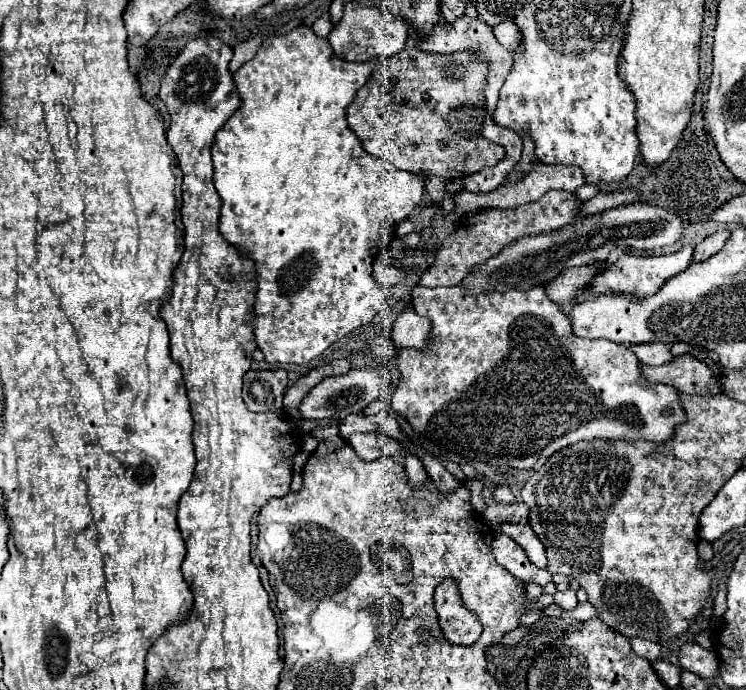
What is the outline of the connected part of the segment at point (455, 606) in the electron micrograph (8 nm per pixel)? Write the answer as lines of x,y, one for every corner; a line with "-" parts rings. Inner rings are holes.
446,579
434,591
434,609
438,613
440,629
452,643
470,645
482,633
482,623
460,605
458,587
452,579

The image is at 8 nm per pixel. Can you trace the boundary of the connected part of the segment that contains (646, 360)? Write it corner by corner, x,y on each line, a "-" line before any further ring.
646,343
646,345
632,345
630,347
634,351
634,355
638,357
640,363
644,365
664,365
668,361
672,361
672,353
670,353
670,345
662,345
662,343

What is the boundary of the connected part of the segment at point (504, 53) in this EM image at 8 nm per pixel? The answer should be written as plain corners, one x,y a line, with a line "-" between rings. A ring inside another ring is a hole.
462,15
462,17
456,19
456,23
450,25
450,27
446,27
444,21
440,21
438,27
434,27
434,31
432,31
426,39
416,39
414,45
416,45
418,49
422,49
422,51
430,51
430,53
442,55
468,51
468,53
478,55
480,61
488,63
488,65
490,65
490,73
488,73
488,77
486,77
486,85
484,85
482,93
484,93
484,97
486,97
486,107
488,107
488,111
490,111
490,115
492,115
492,111
494,111
494,107
496,107
498,91
500,91
500,87
502,87
506,75
510,73
512,55
510,55
510,51
508,51
506,47
502,47
502,45
496,41
496,37
494,37
494,33
490,31
490,27
482,25
480,19
470,19
470,17

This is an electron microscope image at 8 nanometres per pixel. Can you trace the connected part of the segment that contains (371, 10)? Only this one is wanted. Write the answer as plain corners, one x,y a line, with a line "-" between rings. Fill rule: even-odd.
350,1
344,7
342,21
330,31
328,41
330,41
336,57
362,63
366,59
390,57
390,55
402,51
408,41
408,27
406,27
406,23
402,23
402,19
398,19
390,13
380,15
380,11
376,7
366,7
356,1

